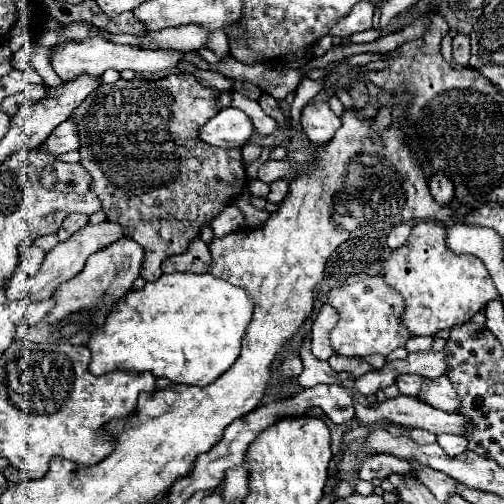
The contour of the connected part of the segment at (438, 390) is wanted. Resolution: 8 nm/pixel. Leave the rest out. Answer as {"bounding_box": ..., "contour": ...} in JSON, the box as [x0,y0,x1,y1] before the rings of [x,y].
{"bounding_box":[423,376,459,412],"contour":[[[447,376],[427,380],[427,388],[423,388],[423,402],[445,412],[457,412],[459,408],[459,396]]]}

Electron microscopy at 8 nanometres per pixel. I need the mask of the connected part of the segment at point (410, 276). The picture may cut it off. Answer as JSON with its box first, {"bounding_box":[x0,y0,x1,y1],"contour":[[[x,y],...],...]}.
{"bounding_box":[381,220,499,336],"contour":[[[431,220],[417,222],[413,226],[413,232],[407,238],[407,242],[401,248],[393,250],[389,254],[389,258],[385,258],[381,262],[381,274],[387,280],[387,284],[391,288],[395,288],[395,292],[399,292],[405,300],[401,324],[409,330],[411,336],[433,336],[439,330],[451,330],[457,324],[469,322],[473,318],[473,314],[477,314],[481,308],[485,308],[485,304],[489,300],[499,298],[497,288],[493,286],[493,280],[491,280],[485,264],[473,256],[451,254],[449,248],[445,246],[445,228]]]}

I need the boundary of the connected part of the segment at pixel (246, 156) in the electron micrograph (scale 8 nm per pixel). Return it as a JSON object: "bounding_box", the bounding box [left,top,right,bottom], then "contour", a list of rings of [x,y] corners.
{"bounding_box":[241,144,261,166],"contour":[[[255,144],[243,146],[243,148],[241,148],[241,154],[243,154],[243,164],[249,166],[251,162],[255,162],[255,160],[261,156],[261,146],[255,146]]]}

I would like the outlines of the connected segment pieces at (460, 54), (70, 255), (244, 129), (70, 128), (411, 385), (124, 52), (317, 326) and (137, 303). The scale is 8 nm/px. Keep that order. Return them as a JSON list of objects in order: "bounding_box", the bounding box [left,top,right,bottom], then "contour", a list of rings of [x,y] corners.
[{"bounding_box":[453,34,471,66],"contour":[[[457,34],[457,36],[453,38],[453,60],[455,60],[459,66],[467,66],[467,62],[469,62],[469,52],[471,52],[469,38],[463,36],[463,34]]]},{"bounding_box":[5,220,123,302],"contour":[[[105,220],[105,222],[97,224],[97,226],[87,224],[83,230],[75,232],[69,240],[59,242],[53,250],[49,250],[49,252],[45,254],[45,258],[43,258],[43,264],[41,264],[39,272],[37,272],[33,278],[21,278],[21,272],[15,272],[13,278],[9,280],[9,286],[5,288],[7,298],[9,298],[9,300],[27,298],[27,300],[31,300],[31,302],[39,302],[39,300],[51,298],[53,292],[55,292],[55,288],[57,288],[61,282],[71,280],[73,276],[77,276],[77,274],[83,270],[87,258],[89,258],[93,252],[105,248],[107,244],[119,240],[121,236],[123,236],[123,228],[119,228],[119,224],[113,224],[113,222],[109,222],[109,220]]]},{"bounding_box":[199,108,251,148],"contour":[[[237,108],[219,110],[203,128],[199,128],[199,138],[205,144],[221,148],[241,148],[251,136],[251,120],[245,112]]]},{"bounding_box":[43,120,79,156],"contour":[[[65,120],[63,124],[59,124],[51,136],[43,142],[43,152],[51,154],[51,156],[59,156],[63,152],[71,152],[71,150],[79,150],[79,138],[77,138],[77,130],[75,124],[71,120]]]},{"bounding_box":[395,374,423,396],"contour":[[[403,374],[395,378],[395,384],[399,386],[399,392],[405,396],[417,396],[423,384],[423,378],[417,374]]]},{"bounding_box":[51,36,183,82],"contour":[[[93,36],[93,38],[81,40],[81,42],[69,40],[67,44],[51,48],[51,66],[63,82],[69,82],[83,72],[89,72],[91,76],[101,76],[107,68],[113,68],[119,72],[133,70],[133,72],[147,72],[147,74],[173,70],[179,64],[181,56],[183,56],[183,52],[177,52],[177,50],[145,50],[145,48],[137,48],[137,46],[115,44],[115,42],[103,40],[99,36]]]},{"bounding_box":[311,304,339,360],"contour":[[[325,304],[321,308],[321,312],[317,314],[315,322],[313,322],[313,328],[311,328],[311,350],[313,350],[313,356],[319,358],[319,360],[329,360],[335,352],[331,348],[331,340],[329,340],[329,334],[331,334],[331,328],[339,322],[339,312],[331,306],[331,304]]]},{"bounding_box":[87,274,253,386],"contour":[[[163,274],[155,282],[147,282],[141,290],[131,290],[107,316],[107,324],[91,336],[87,348],[91,350],[89,372],[95,376],[107,374],[117,368],[135,372],[153,372],[159,378],[167,378],[173,384],[207,386],[215,382],[241,352],[241,340],[251,320],[253,304],[243,288],[229,284],[227,280],[211,274]]]}]

